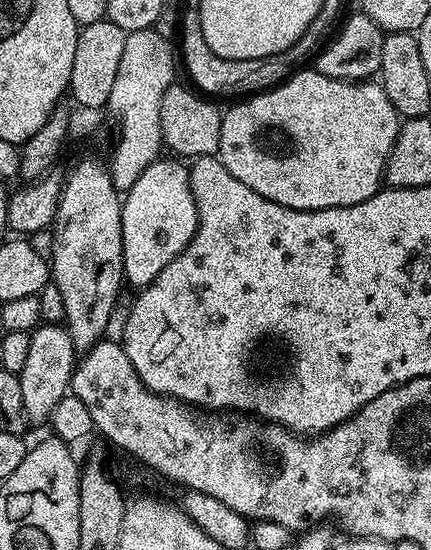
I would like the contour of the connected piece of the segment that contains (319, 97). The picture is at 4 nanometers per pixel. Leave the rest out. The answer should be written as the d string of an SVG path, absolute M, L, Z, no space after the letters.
M305 67L293 73L288 80L283 81L275 89L269 89L266 93L255 94L247 99L237 100L233 105L236 105L233 109L225 108L222 113L222 139L220 140L218 156L220 162L226 167L226 171L230 171L230 175L234 175L234 179L246 183L246 187L250 187L250 191L258 191L258 195L262 195L268 201L298 211L318 211L330 207L354 207L354 203L366 203L366 199L370 199L380 192L384 181L384 165L388 162L390 151L398 139L402 118L396 112L394 103L390 103L383 85L375 80L339 81L317 73L315 68Z

